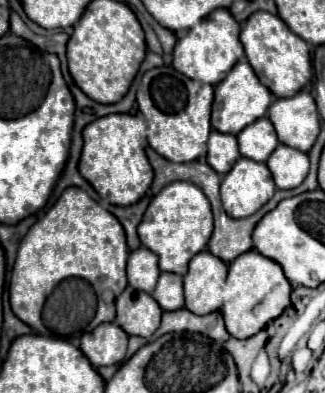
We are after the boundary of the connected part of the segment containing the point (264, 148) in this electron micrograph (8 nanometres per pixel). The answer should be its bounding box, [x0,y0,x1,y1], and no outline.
[238,118,278,162]

